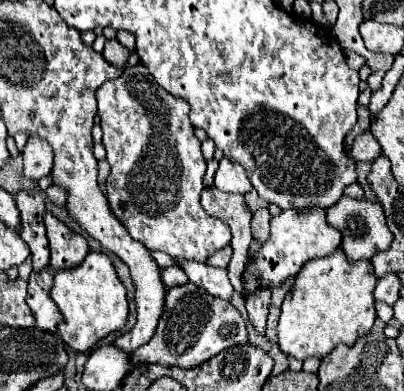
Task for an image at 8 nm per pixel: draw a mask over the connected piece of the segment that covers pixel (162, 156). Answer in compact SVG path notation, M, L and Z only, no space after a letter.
M142 62L124 68L118 78L104 82L96 92L96 100L100 128L104 132L102 144L106 148L106 160L112 168L106 180L106 196L112 212L128 228L134 240L146 244L150 250L160 250L174 258L196 262L204 262L214 252L226 248L230 244L228 226L222 220L208 216L200 204L206 160L200 150L200 140L196 138L194 126L188 118L190 104L164 92L164 88L152 80L152 74Z

